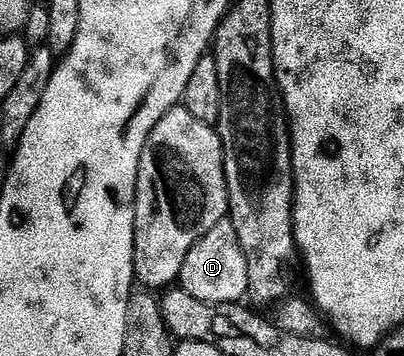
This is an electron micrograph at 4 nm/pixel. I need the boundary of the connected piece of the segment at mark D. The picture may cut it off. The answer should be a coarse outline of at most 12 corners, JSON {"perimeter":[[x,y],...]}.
{"perimeter":[[232,221],[215,224],[183,260],[195,300],[249,294],[247,256]]}

